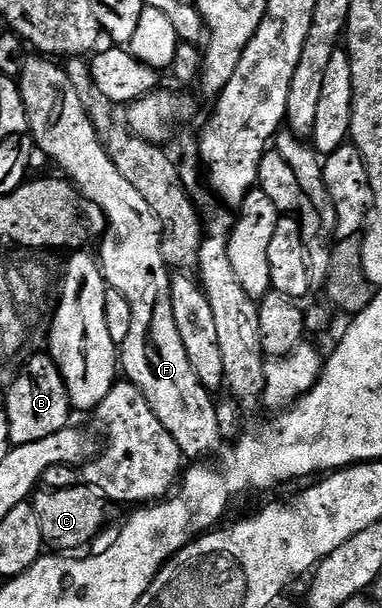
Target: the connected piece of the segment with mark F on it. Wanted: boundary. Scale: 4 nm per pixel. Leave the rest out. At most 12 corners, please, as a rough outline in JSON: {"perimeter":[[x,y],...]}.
{"perimeter":[[62,64],[17,78],[34,148],[107,229],[97,259],[129,300],[119,347],[183,456],[222,450],[191,367],[162,227],[120,175]]}

